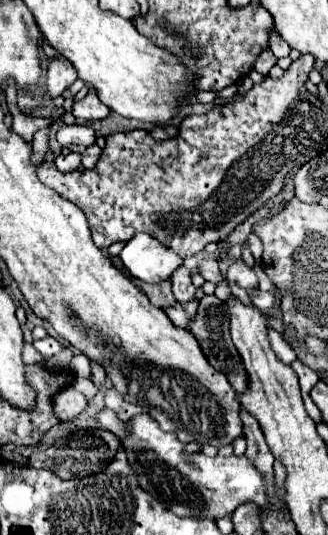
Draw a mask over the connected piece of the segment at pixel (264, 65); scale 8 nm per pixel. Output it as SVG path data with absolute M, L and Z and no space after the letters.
M266 47L264 51L262 51L262 55L256 59L256 63L254 63L254 69L260 73L260 75L268 75L268 71L272 69L276 65L276 57L274 57L274 53L272 53L272 49L270 47Z

